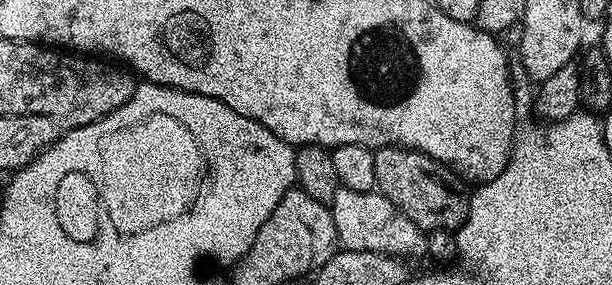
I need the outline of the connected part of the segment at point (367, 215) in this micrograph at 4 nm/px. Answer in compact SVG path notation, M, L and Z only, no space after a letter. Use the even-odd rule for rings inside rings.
M338 185L331 203L338 243L344 249L359 252L383 252L393 254L396 258L413 260L416 254L425 254L426 231L420 230L391 200L379 192L353 192L347 187Z

